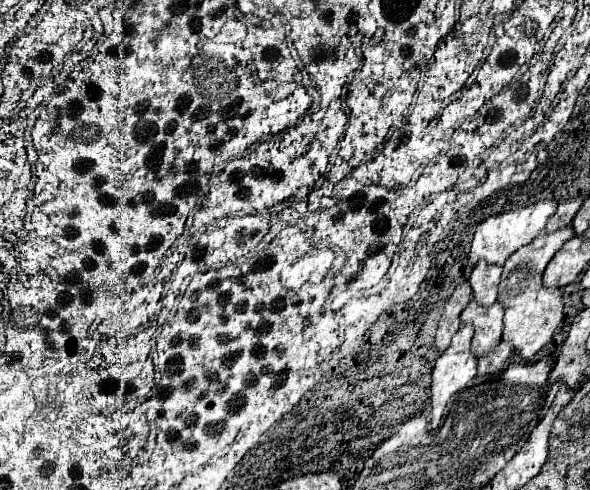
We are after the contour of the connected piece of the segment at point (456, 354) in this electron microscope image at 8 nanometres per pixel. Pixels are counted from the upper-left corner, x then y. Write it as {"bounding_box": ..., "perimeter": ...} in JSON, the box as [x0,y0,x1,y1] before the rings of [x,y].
{"bounding_box":[430,326,476,430],"perimeter":[[[462,326],[448,346],[436,360],[432,370],[432,386],[430,386],[430,400],[432,400],[432,430],[442,426],[442,414],[450,398],[464,390],[468,382],[476,376],[476,358],[470,352],[472,340],[472,326]]]}

